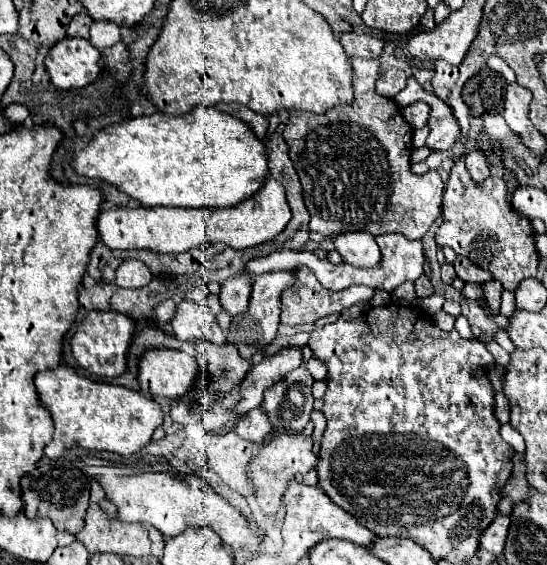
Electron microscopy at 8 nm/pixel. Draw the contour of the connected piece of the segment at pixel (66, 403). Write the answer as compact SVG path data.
M64 363L56 371L36 373L34 384L40 405L46 411L50 411L52 421L54 421L54 437L44 449L44 453L50 459L62 457L72 447L82 447L82 449L90 449L90 451L110 451L110 453L118 453L128 459L150 443L154 429L160 427L164 421L160 405L156 401L152 401L150 397L142 395L140 391L132 391L122 385L104 385L104 383L90 381L90 379L78 375L74 369L70 369Z

